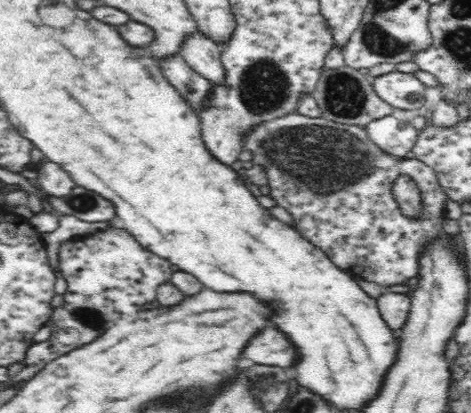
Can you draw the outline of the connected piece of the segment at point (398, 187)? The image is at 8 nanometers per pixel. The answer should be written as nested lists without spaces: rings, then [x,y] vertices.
[[[400,175],[393,180],[391,184],[391,193],[393,193],[393,200],[401,213],[409,219],[420,219],[423,212],[423,203],[420,190],[417,183],[406,175]]]

